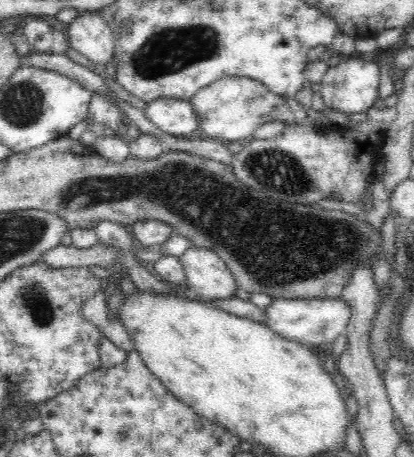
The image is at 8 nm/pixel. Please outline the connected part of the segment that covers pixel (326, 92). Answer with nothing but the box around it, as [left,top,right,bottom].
[320,56,380,113]

